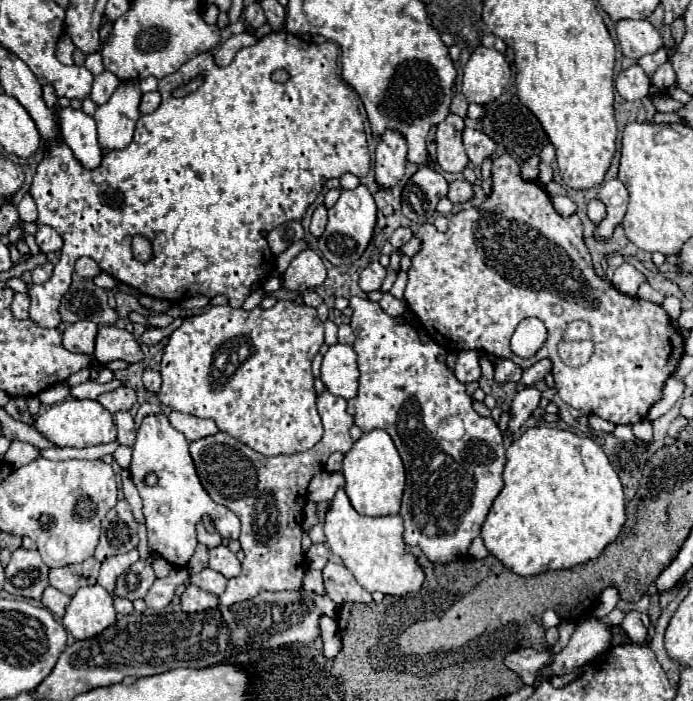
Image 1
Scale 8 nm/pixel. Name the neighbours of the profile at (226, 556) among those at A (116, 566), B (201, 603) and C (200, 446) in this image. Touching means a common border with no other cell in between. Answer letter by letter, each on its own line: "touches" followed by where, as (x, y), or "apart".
A: apart
B: apart
C: touches (239, 573)

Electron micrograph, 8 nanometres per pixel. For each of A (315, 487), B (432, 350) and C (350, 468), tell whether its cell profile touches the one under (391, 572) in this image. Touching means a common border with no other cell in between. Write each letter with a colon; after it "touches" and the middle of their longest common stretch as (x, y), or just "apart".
A: touches (336, 492)
B: touches (403, 531)
C: touches (361, 513)

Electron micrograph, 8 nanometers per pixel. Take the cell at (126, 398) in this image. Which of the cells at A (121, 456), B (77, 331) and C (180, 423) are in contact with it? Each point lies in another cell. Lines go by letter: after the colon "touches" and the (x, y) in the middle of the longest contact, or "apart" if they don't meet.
A: apart
B: apart
C: apart

